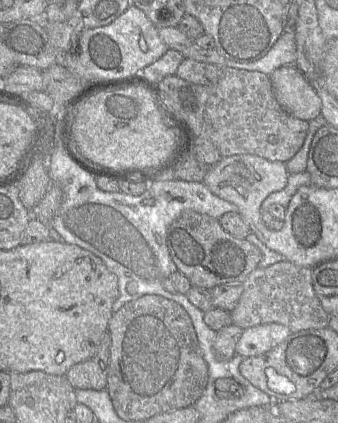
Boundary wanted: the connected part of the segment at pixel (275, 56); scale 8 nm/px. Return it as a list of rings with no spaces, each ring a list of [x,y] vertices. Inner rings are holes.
[[[293,29],[283,31],[274,45],[260,58],[251,62],[236,62],[226,60],[221,66],[257,71],[265,75],[271,75],[276,69],[285,65],[294,65],[296,60],[296,44]]]

